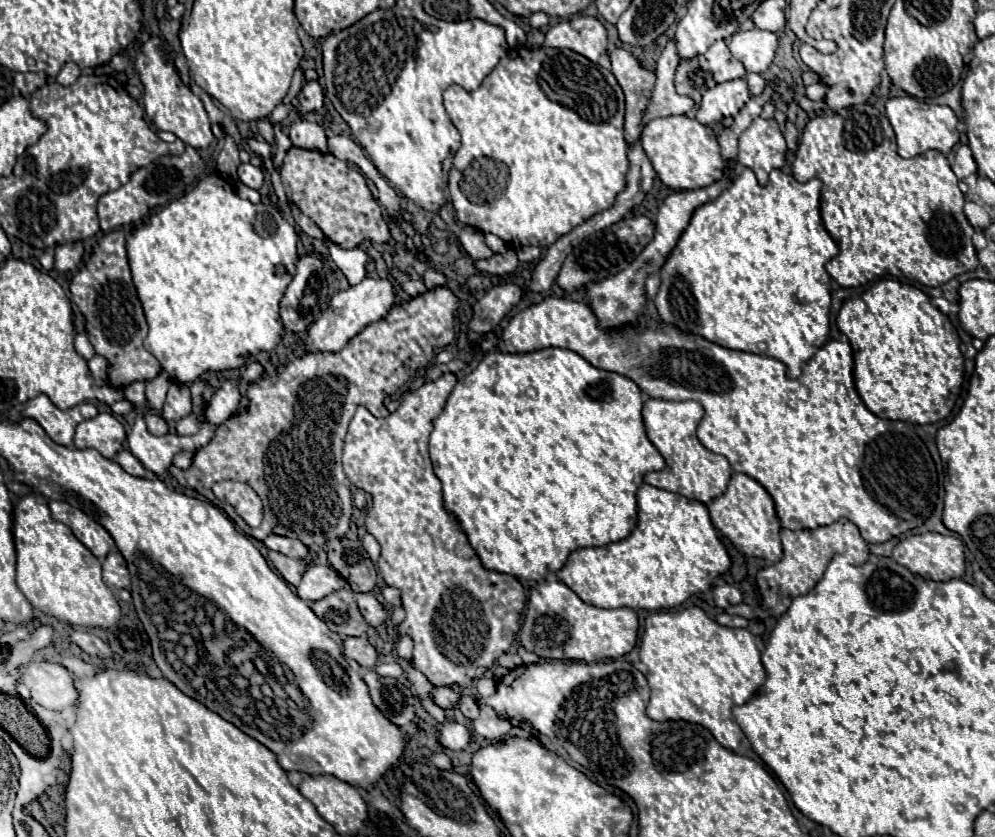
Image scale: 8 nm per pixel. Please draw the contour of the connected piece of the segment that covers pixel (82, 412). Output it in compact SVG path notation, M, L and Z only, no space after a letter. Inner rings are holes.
M40 394L28 400L22 410L24 418L34 418L46 430L46 434L56 444L62 444L62 446L72 446L76 426L97 414L97 408L89 402L81 403L68 410L60 410L50 402L46 394Z

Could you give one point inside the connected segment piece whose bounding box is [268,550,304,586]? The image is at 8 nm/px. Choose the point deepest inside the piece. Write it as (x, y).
(292, 570)

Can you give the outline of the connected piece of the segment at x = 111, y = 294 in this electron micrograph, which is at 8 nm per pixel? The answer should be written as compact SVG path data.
M112 230L94 244L88 260L74 274L70 288L72 302L86 318L86 332L90 344L94 346L96 354L104 356L110 362L110 384L114 388L126 388L132 382L148 382L156 378L162 366L144 348L148 324L136 288L132 284L126 258L126 236L122 230Z

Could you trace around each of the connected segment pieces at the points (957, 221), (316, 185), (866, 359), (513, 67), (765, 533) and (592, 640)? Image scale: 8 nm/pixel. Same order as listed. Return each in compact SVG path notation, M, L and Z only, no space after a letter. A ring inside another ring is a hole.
M866 104L866 122L860 118L852 130L846 130L846 120L840 114L814 116L804 132L792 162L792 176L798 182L812 178L822 180L820 216L822 224L838 246L838 256L826 264L828 274L842 288L858 288L882 276L910 276L924 286L940 286L954 276L978 266L976 248L972 244L974 228L962 212L964 194L958 188L948 158L938 150L928 150L914 158L902 158L896 152L896 138L888 118L874 106Z
M290 148L282 166L282 182L288 198L300 208L300 212L314 220L326 238L340 248L358 248L364 240L378 244L386 244L390 240L390 230L382 216L382 208L366 186L364 176L348 168L344 160L316 150Z
M878 280L860 298L842 304L836 324L852 346L854 386L870 412L912 424L932 424L950 414L964 380L960 338L922 290L898 280Z
M546 46L538 50L510 50L484 78L478 90L468 92L462 86L448 86L444 90L444 108L462 134L462 146L454 154L448 180L454 214L458 222L492 232L514 250L526 244L538 248L550 246L590 216L608 210L616 194L626 186L630 162L622 130L622 88L610 70L572 50Z
M732 472L728 488L722 496L714 498L708 504L708 512L716 530L720 530L742 554L758 556L770 562L778 562L782 558L780 544L780 520L776 516L772 496L750 476Z
M558 580L540 582L530 588L528 608L518 636L526 652L534 652L546 660L616 660L634 648L638 638L638 616L632 608L604 610L588 606L566 584Z

